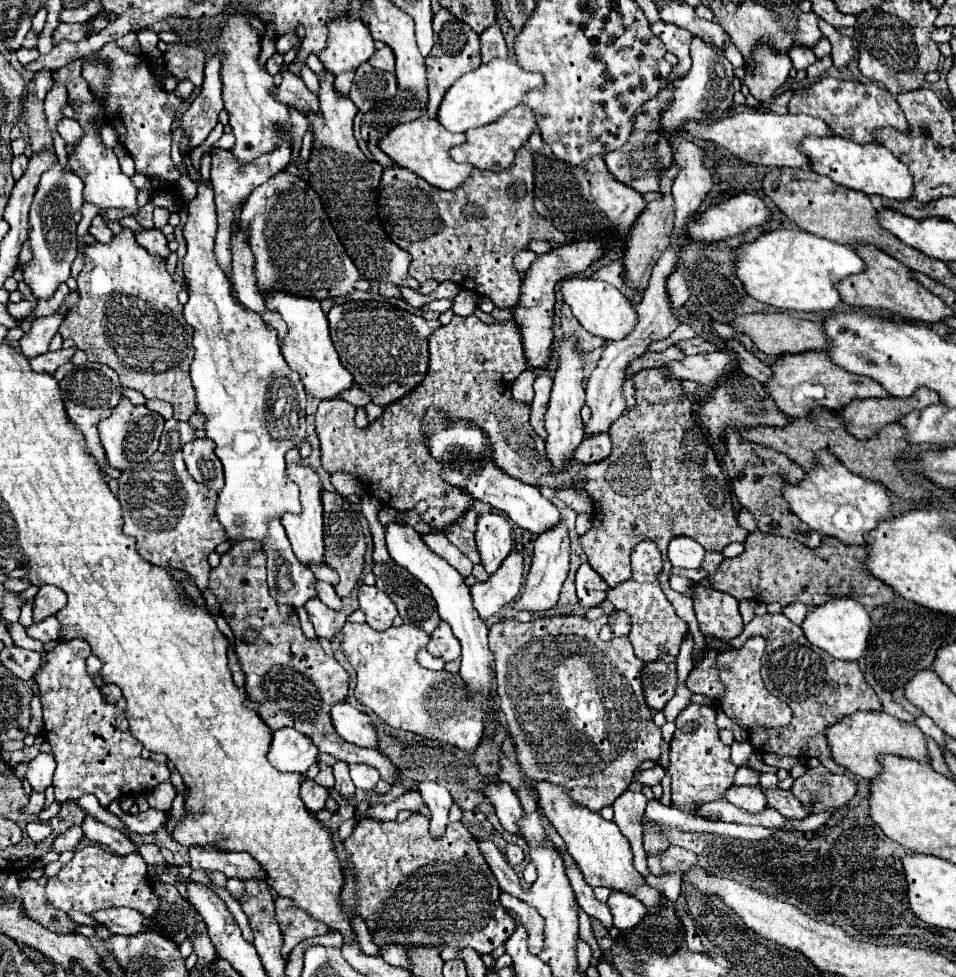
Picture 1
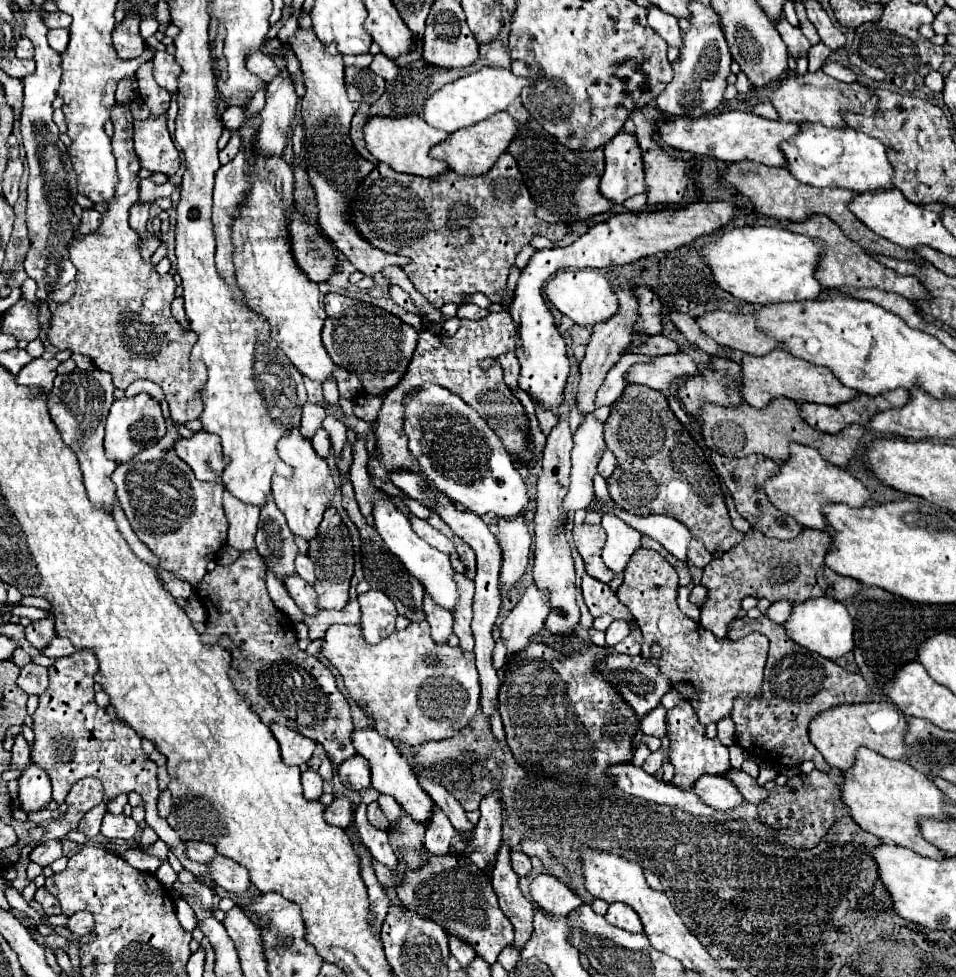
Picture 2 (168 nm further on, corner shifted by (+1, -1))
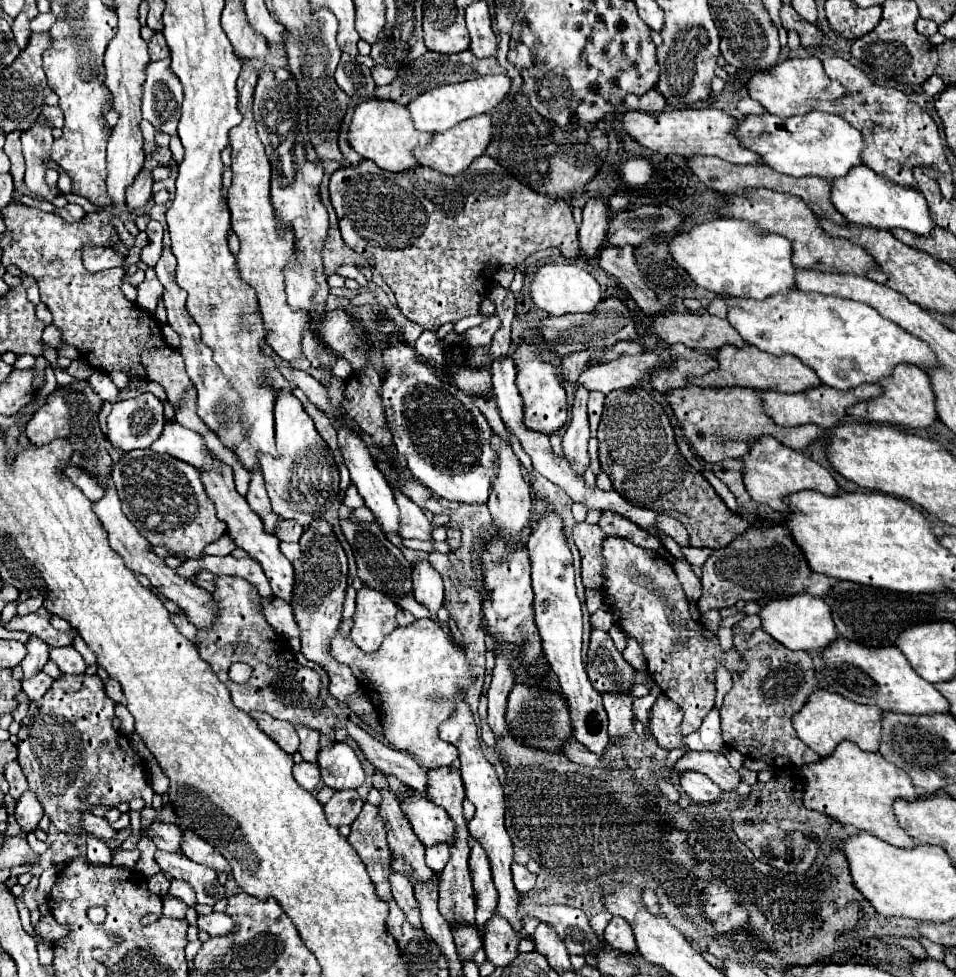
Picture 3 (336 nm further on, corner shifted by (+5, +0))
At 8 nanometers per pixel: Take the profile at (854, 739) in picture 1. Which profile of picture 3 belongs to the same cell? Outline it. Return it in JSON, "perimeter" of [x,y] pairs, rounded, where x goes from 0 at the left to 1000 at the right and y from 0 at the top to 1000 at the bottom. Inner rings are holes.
{"perimeter":[[[864,705],[849,707],[843,722],[839,722],[839,726],[828,734],[828,742],[835,754],[858,775],[868,773],[881,756],[895,760],[902,769],[916,771],[921,760],[921,738],[923,726],[918,726],[916,722],[895,722],[893,718],[887,718],[877,709],[868,709]]]}

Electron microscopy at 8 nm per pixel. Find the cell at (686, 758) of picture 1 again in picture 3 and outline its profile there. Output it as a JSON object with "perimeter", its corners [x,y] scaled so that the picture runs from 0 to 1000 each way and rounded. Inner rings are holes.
{"perimeter":[[[695,711],[686,715],[686,720],[680,726],[680,750],[695,767],[707,767],[713,763],[713,752],[709,748],[709,742],[713,738],[713,728],[707,720],[699,718]]]}

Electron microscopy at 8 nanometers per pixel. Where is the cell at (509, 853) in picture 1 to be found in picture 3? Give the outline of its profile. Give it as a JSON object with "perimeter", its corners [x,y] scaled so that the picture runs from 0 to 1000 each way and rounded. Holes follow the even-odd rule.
{"perimeter":[[[538,883],[536,885],[536,896],[538,896],[538,908],[540,908],[542,914],[552,914],[559,908],[561,898],[548,885]]]}

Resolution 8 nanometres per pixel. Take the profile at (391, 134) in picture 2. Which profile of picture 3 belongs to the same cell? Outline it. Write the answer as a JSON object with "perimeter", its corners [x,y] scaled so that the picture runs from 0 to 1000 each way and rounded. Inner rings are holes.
{"perimeter":[[[385,101],[370,110],[364,146],[372,157],[377,157],[381,163],[391,165],[402,175],[423,175],[427,171],[435,171],[437,165],[433,163],[431,155],[435,148],[448,148],[450,142],[450,136],[439,136],[433,132],[431,122],[427,120],[427,112],[418,105],[404,101]]]}

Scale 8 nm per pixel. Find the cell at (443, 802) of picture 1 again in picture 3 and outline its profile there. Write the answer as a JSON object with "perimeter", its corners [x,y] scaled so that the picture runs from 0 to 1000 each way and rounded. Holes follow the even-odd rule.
{"perimeter":[[[456,865],[456,869],[446,869],[446,885],[454,892],[460,894],[471,879],[471,869],[467,865]]]}

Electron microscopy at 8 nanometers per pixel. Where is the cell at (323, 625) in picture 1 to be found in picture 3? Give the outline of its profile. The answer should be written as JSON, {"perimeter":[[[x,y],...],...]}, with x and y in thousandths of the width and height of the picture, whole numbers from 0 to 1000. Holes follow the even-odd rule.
{"perimeter":[[[230,470],[226,472],[226,476],[222,480],[207,480],[209,482],[209,492],[213,496],[215,507],[220,509],[220,513],[226,519],[226,529],[230,533],[236,535],[238,546],[243,548],[245,556],[255,562],[264,572],[268,572],[272,576],[272,580],[276,582],[276,589],[280,591],[280,597],[285,601],[285,609],[293,611],[297,615],[303,615],[305,611],[305,599],[308,599],[308,586],[305,586],[305,576],[295,568],[295,564],[291,562],[291,552],[282,546],[276,546],[276,535],[274,531],[262,521],[259,513],[247,505],[245,498],[245,486],[243,486],[243,478],[238,478],[236,474],[232,474]]]}

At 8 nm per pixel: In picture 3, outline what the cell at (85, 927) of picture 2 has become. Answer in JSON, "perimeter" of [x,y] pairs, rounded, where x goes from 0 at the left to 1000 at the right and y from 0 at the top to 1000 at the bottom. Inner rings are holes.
{"perimeter":[[[46,937],[42,939],[42,943],[36,947],[38,957],[46,963],[46,965],[56,965],[63,959],[67,959],[67,955],[71,955],[71,949],[59,947],[59,941],[54,937]]]}

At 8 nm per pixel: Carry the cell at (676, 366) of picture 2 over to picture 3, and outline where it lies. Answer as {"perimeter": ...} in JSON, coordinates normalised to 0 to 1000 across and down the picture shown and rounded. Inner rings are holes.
{"perimeter":[[[669,361],[659,365],[649,365],[638,372],[630,372],[623,376],[615,376],[607,382],[605,394],[615,400],[628,400],[636,404],[642,398],[653,398],[669,392],[682,382],[682,378],[690,376],[692,369],[686,361]]]}

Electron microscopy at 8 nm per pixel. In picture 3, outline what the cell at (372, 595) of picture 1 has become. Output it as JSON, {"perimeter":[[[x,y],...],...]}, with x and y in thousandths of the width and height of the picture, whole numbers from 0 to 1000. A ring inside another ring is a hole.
{"perimeter":[[[379,601],[372,611],[372,627],[366,654],[381,668],[395,666],[402,652],[416,642],[414,627],[416,621],[414,617],[410,617],[408,611],[387,601]]]}

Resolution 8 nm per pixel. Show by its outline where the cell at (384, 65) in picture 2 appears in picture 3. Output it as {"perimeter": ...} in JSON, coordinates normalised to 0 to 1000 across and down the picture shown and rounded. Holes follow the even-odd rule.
{"perimeter":[[[393,67],[389,71],[389,79],[391,79],[393,89],[400,89],[400,87],[408,87],[414,81],[414,73],[406,71],[406,69],[400,69],[400,67]]]}

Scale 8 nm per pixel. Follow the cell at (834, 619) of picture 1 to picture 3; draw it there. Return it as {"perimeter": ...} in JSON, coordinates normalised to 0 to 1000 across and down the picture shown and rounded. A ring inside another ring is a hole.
{"perimeter":[[[845,607],[820,613],[808,613],[795,623],[793,632],[797,634],[797,644],[824,664],[839,664],[839,666],[862,664],[877,652],[874,642],[870,640],[870,629],[866,625],[866,619],[862,619],[858,611],[849,611]]]}

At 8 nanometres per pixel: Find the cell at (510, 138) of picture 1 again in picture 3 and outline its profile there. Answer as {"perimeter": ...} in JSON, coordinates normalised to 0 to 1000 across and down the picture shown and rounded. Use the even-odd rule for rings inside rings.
{"perimeter":[[[498,118],[498,120],[492,120],[490,124],[483,124],[481,128],[473,130],[471,134],[452,138],[452,144],[444,153],[435,153],[433,161],[439,169],[456,173],[464,179],[483,177],[498,161],[506,159],[506,153],[510,150],[513,140],[515,140],[515,122],[513,122],[513,118]]]}

